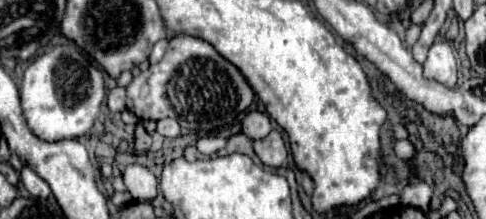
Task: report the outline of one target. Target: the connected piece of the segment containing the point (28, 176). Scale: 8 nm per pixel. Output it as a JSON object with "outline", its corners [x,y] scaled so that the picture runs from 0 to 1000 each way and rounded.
{"outline":[[[47,763],[47,772],[43,772],[43,826],[47,826],[51,863],[64,881],[64,900],[93,909],[93,900],[105,890],[101,845],[97,845],[72,781],[64,781],[60,763]]]}

